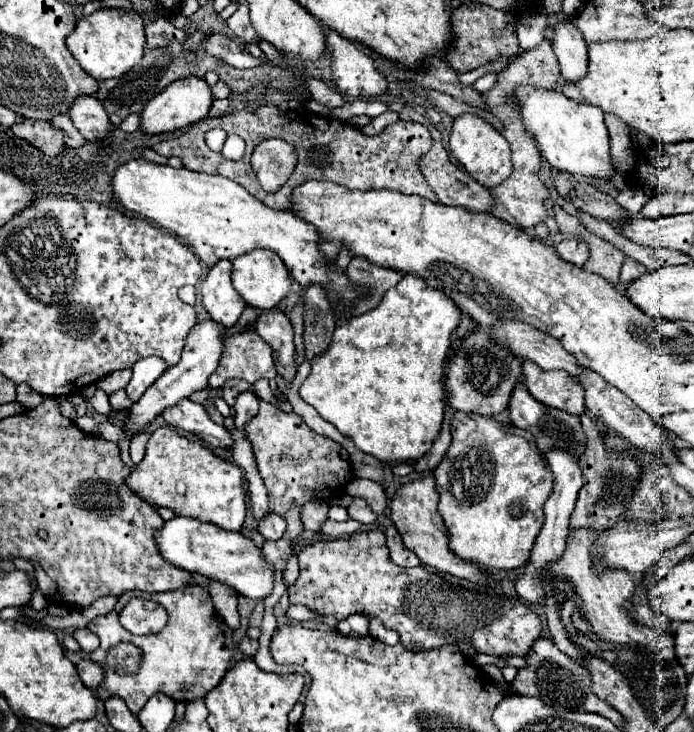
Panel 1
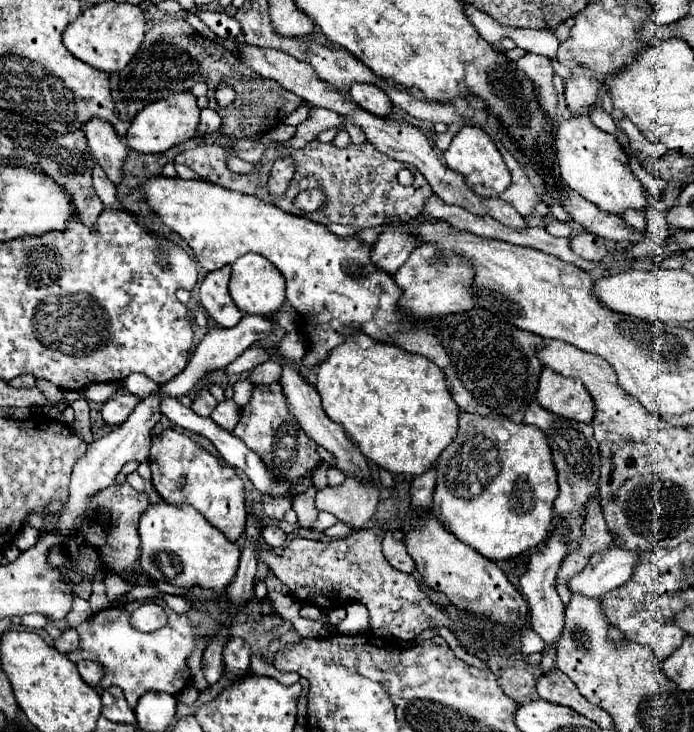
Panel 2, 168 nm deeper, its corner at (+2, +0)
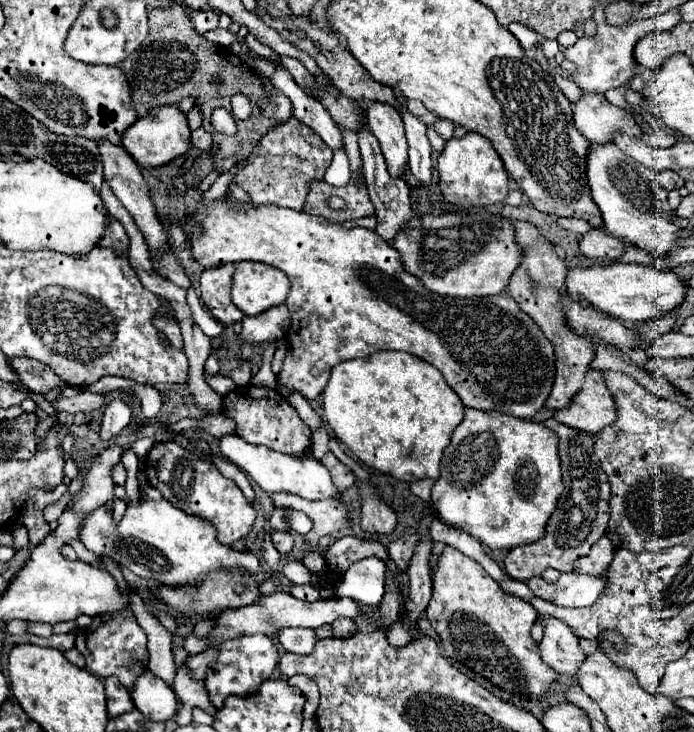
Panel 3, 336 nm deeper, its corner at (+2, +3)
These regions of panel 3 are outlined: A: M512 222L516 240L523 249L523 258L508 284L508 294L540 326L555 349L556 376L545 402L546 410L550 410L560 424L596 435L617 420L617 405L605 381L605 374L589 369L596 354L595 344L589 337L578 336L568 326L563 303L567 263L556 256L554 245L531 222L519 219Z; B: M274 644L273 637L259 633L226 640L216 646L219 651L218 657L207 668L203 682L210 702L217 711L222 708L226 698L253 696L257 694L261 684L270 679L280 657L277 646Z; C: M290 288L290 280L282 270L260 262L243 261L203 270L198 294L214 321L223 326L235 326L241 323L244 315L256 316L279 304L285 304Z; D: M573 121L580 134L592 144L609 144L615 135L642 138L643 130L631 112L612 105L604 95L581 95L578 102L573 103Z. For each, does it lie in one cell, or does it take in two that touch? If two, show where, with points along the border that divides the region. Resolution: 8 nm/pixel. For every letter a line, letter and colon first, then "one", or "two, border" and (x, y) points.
A: two, border (588, 368), (584, 374), (583, 383), (579, 391), (567, 406), (553, 413)
B: one
C: two, border (235, 263), (230, 288), (230, 299), (245, 314)
D: one

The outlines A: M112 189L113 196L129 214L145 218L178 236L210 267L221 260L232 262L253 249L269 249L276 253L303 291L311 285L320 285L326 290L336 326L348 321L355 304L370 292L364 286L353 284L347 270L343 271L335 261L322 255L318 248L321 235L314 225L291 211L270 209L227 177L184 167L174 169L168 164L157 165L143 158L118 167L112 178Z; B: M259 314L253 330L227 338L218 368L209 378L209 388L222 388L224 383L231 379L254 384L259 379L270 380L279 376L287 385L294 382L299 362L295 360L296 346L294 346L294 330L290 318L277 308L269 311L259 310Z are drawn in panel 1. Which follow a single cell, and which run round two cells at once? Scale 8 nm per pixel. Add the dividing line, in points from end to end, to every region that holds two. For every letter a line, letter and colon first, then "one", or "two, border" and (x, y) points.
A: one
B: two, border (254, 328), (255, 332), (272, 349), (273, 363), (278, 375)

